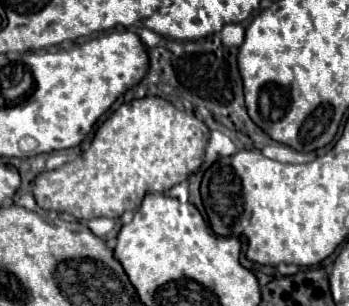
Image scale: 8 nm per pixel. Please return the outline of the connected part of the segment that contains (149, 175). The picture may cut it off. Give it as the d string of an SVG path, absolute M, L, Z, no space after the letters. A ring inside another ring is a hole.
M142 97L130 103L120 105L94 133L90 149L84 151L78 161L64 163L54 171L42 171L34 179L34 199L40 209L70 213L76 219L94 219L94 217L110 217L118 219L124 211L134 211L140 207L140 201L146 193L162 193L172 185L178 185L194 173L202 161L206 143L210 137L210 129L196 115L176 109L170 101L162 97Z

